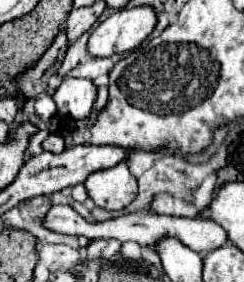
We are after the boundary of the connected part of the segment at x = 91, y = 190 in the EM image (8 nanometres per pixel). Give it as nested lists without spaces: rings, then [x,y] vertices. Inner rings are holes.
[[[124,162],[108,168],[92,172],[86,182],[88,198],[104,210],[124,210],[136,196],[136,178],[130,174]]]

